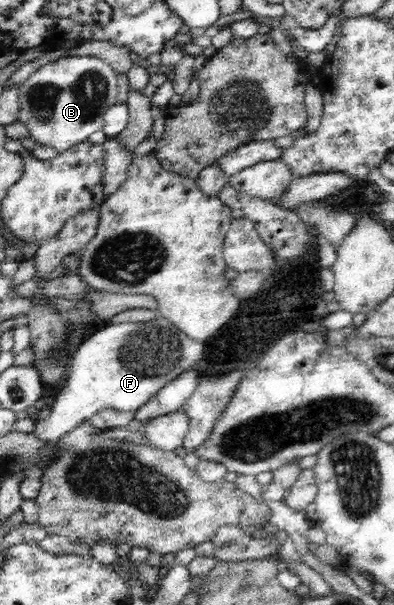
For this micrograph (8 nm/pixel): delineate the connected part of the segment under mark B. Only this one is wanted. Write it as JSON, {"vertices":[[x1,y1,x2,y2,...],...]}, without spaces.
{"vertices":[[64,56,36,70,20,84,20,115,17,122,25,124,31,138,41,147,53,147,57,157,66,156,79,143,87,142,93,134,102,131,106,112,118,103,118,73,99,57]]}

